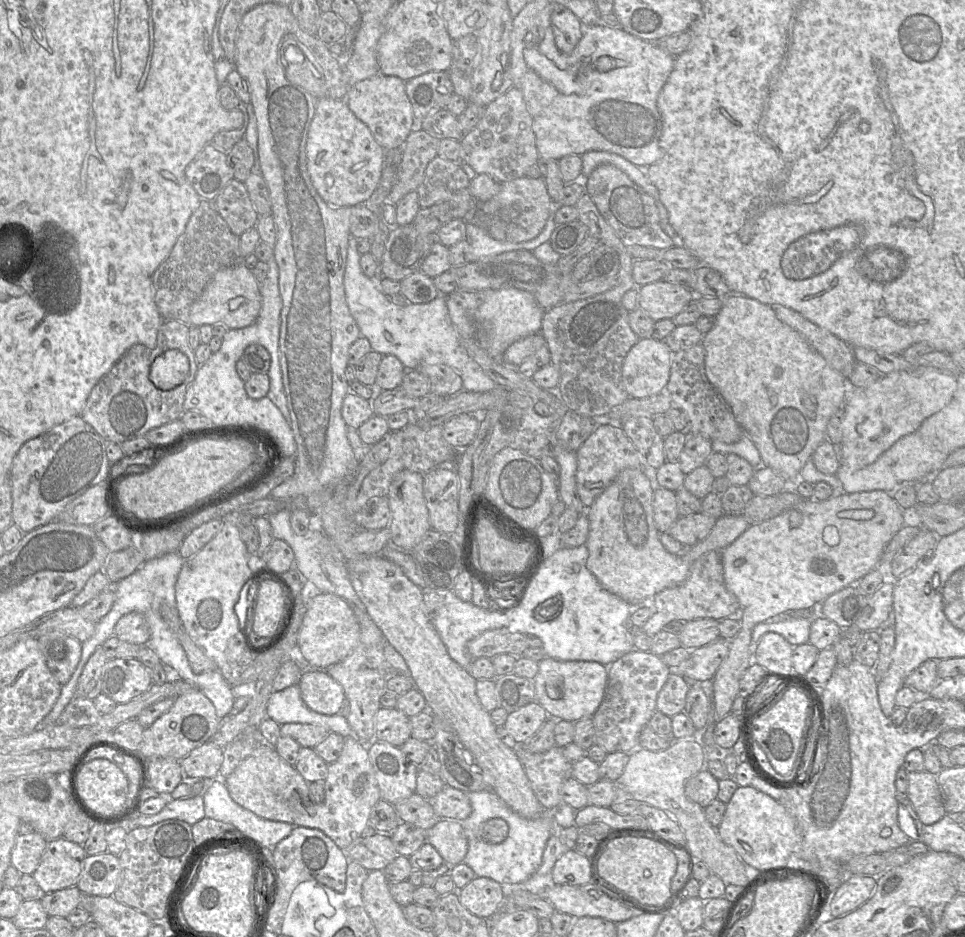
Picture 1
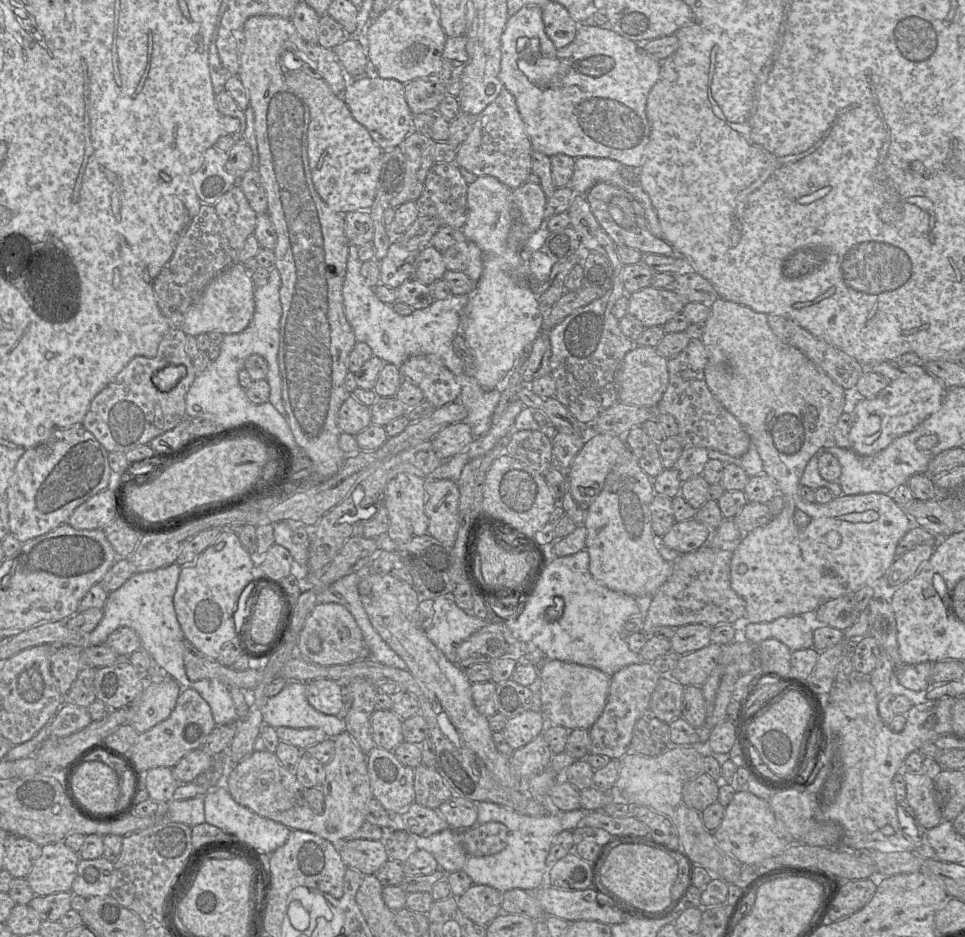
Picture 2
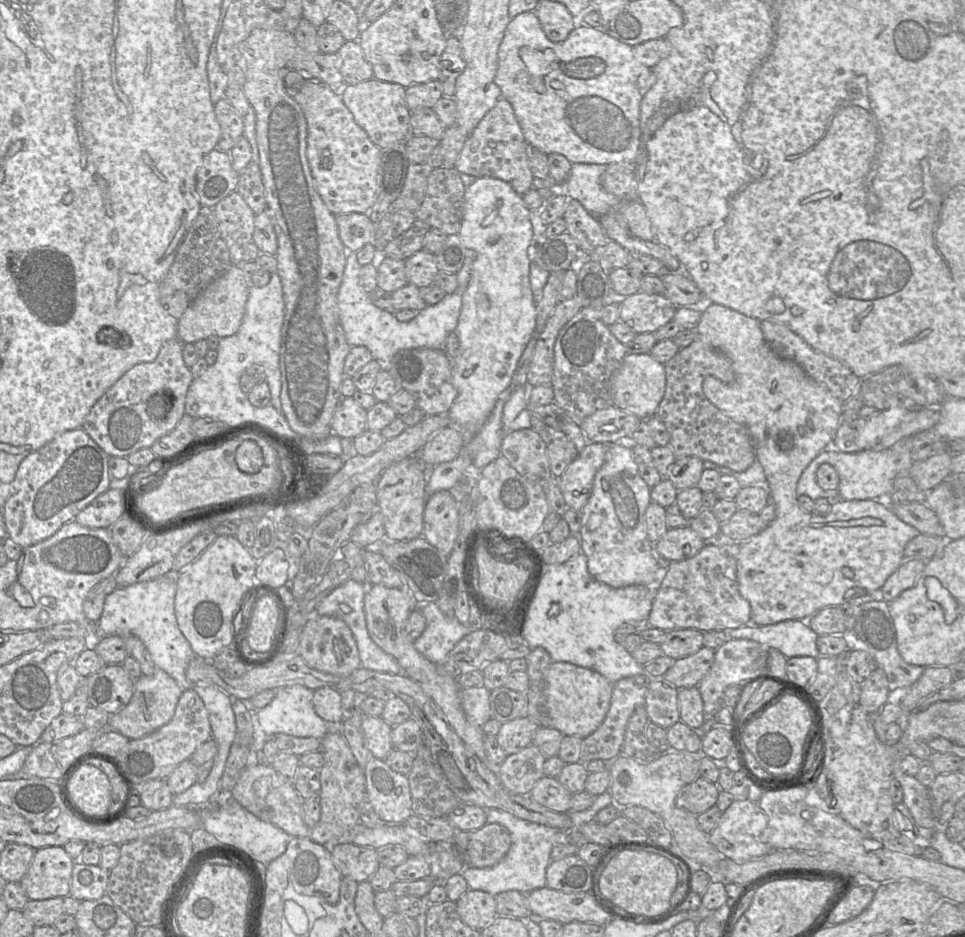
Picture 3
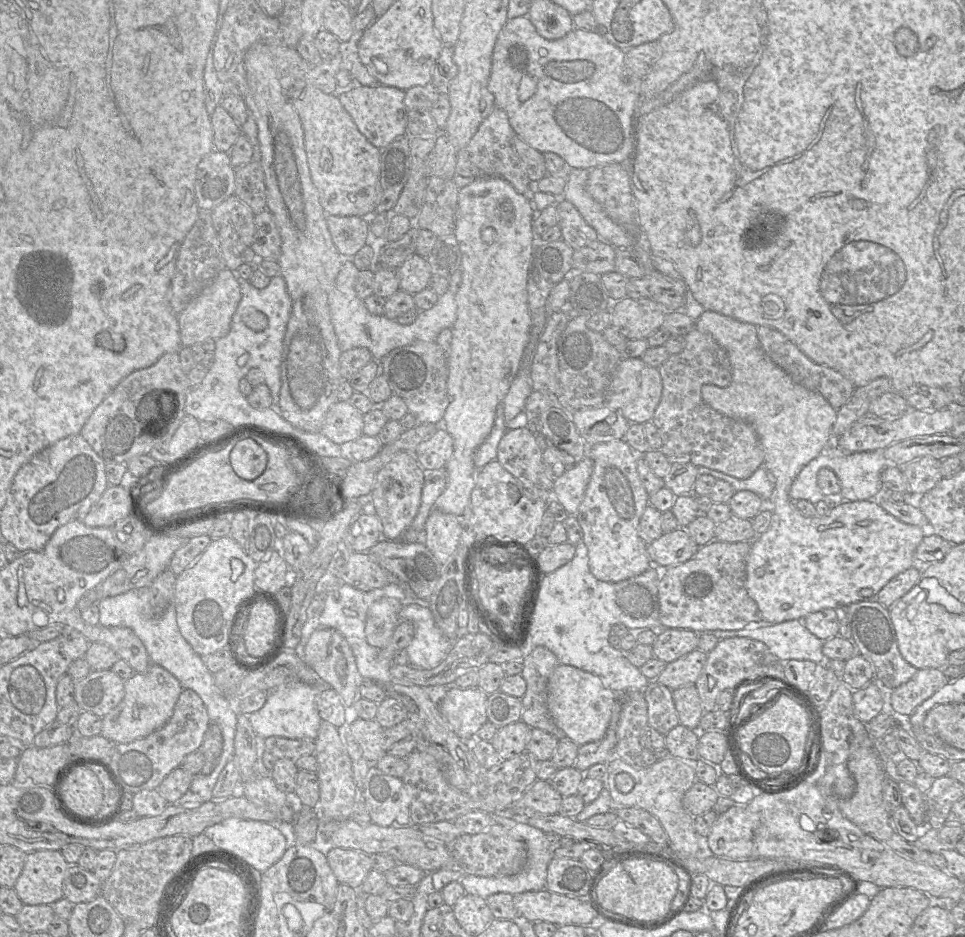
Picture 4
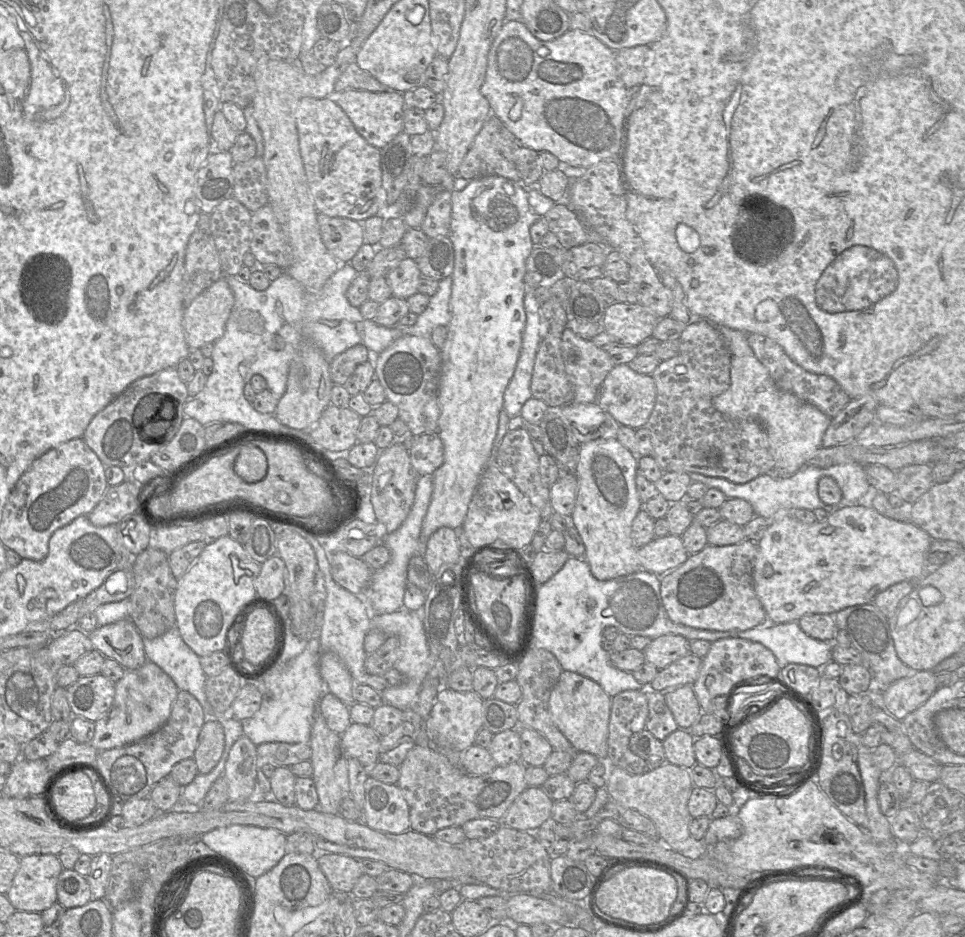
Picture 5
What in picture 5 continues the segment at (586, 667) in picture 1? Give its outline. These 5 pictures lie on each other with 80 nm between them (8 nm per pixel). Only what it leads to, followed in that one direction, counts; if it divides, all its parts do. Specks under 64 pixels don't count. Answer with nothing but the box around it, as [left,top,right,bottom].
[549,670,611,760]

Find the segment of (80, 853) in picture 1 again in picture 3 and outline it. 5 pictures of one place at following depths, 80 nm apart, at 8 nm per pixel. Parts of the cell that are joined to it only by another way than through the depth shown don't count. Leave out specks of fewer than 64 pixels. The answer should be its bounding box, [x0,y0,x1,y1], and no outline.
[19,846,75,900]

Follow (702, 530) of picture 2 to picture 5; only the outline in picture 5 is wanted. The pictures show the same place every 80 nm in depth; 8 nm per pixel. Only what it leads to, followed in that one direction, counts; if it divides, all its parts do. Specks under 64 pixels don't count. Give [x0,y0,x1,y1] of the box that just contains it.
[638,535,690,575]

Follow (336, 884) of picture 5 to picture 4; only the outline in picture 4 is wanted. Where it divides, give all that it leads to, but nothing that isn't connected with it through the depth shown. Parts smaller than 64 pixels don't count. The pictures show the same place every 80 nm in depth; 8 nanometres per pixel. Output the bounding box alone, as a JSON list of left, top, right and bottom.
[327,847,372,889]

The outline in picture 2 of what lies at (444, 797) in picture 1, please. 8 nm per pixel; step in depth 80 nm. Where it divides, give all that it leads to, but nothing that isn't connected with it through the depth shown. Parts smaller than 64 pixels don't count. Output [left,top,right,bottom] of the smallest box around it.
[436,795,478,830]

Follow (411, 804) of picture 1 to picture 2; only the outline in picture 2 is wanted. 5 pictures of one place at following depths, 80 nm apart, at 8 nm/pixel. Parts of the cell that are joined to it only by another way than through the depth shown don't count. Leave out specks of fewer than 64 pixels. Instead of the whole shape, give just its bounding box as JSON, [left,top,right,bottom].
[393,802,449,838]

